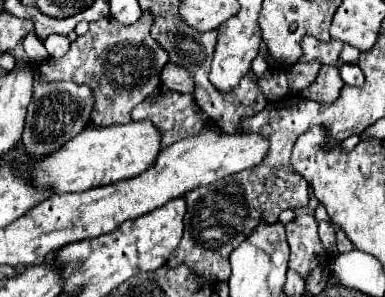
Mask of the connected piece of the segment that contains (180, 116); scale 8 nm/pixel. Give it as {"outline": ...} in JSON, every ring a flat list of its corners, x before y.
{"outline":[[166,87,156,89,152,97,132,109,132,121,148,119,156,129,160,129,162,149,188,135,198,135,204,123,202,115,204,113,192,101,190,93,170,91]]}

